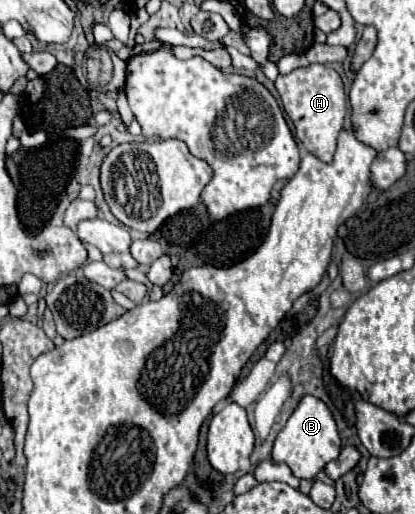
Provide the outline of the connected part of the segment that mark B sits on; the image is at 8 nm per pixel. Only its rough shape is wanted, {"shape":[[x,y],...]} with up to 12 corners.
{"shape":[[304,395],[276,435],[272,461],[314,479],[338,457],[330,407]]}

